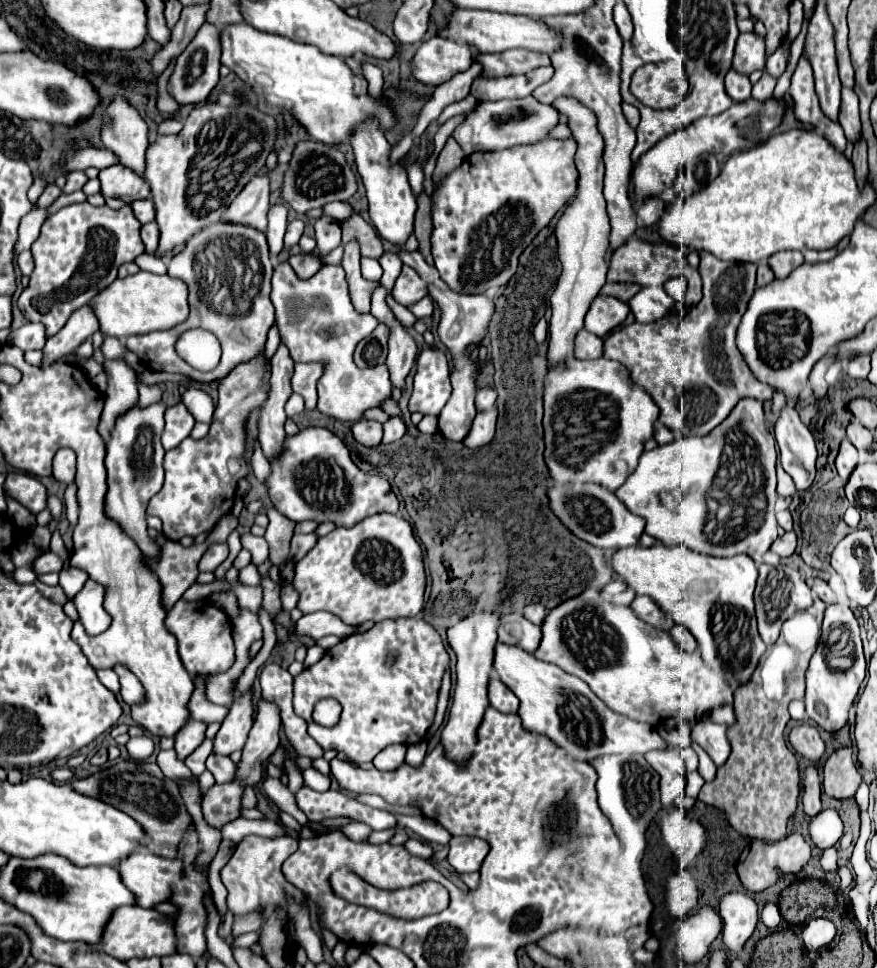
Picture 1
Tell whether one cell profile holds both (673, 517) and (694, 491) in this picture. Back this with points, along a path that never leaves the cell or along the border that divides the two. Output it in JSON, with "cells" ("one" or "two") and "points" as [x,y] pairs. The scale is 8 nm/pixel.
{"cells":"one","points":[[679,520]]}

